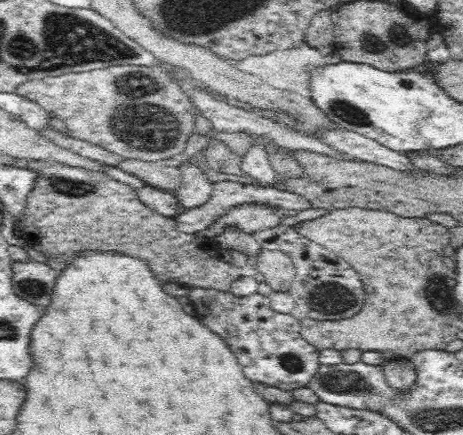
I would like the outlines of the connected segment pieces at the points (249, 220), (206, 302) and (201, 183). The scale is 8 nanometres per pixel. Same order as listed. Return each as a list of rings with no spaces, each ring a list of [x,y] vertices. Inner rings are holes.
[[[258,206],[237,207],[224,214],[224,216],[220,216],[220,218],[218,218],[218,220],[216,220],[216,222],[210,226],[210,228],[206,228],[206,230],[200,230],[200,232],[194,234],[198,234],[198,238],[200,240],[207,241],[215,239],[215,237],[226,227],[240,227],[243,232],[248,234],[252,232],[258,232],[257,230],[262,230],[263,228],[280,224],[280,218],[282,218],[282,215],[277,214],[276,211],[276,209],[266,209],[266,207]]]
[[[193,288],[188,298],[192,300],[196,318],[226,341],[251,381],[290,392],[308,387],[319,373],[320,351],[302,338],[301,321],[289,313],[275,312],[264,294],[238,298],[229,291]]]
[[[190,156],[182,161],[182,164],[177,168],[182,176],[181,187],[172,194],[178,203],[190,210],[207,202],[212,194],[212,182],[208,174],[200,168],[200,164],[196,164],[196,159]]]

